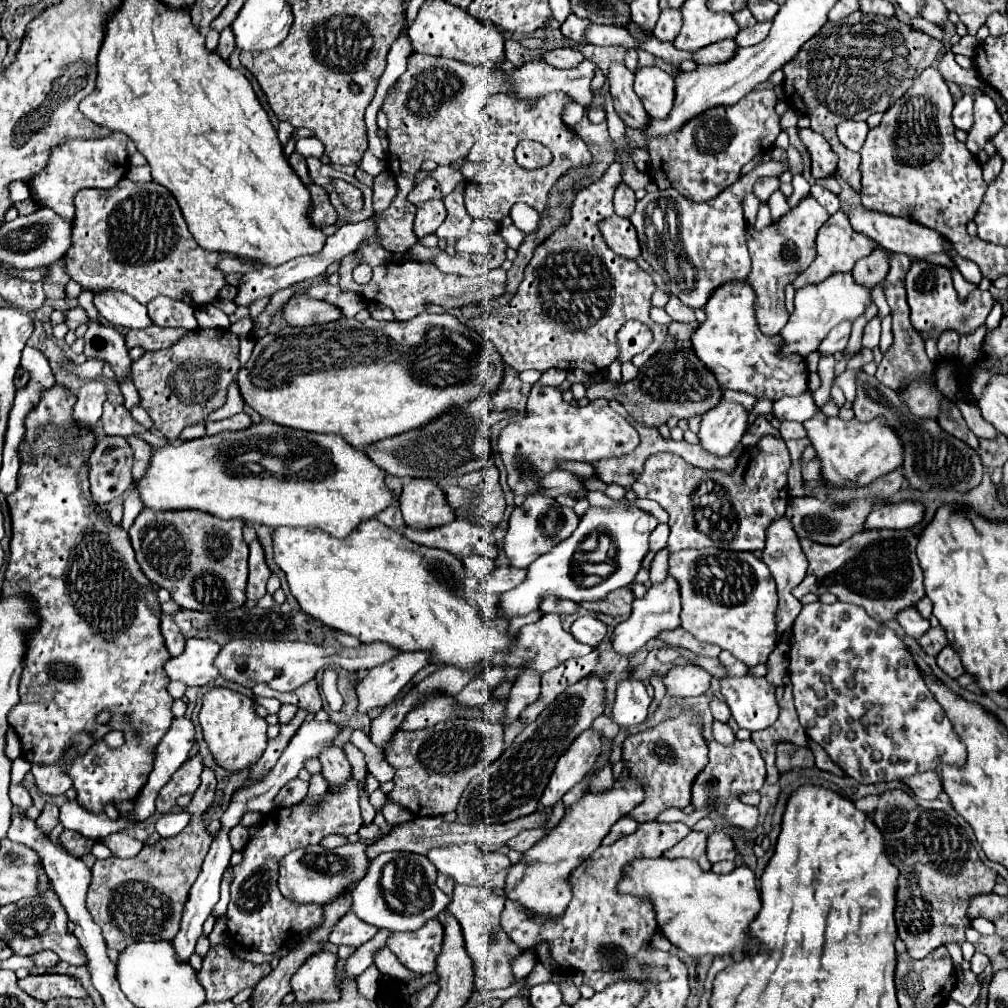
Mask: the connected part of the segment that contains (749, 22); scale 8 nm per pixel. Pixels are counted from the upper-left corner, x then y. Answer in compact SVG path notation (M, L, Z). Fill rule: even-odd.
M743 8L743 10L735 12L735 14L733 14L733 18L737 20L737 24L739 24L741 28L745 28L745 26L755 26L755 24L757 24L755 16L753 16L753 14L751 14L747 8Z

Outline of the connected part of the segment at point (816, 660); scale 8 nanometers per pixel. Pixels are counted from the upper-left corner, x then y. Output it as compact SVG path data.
M845 602L805 604L793 622L791 642L793 644L789 644L789 676L791 676L791 684L793 684L793 696L795 696L795 708L799 714L799 722L803 724L807 736L811 736L817 744L821 744L827 750L827 754L845 770L845 774L849 774L851 778L855 778L861 784L877 784L877 782L901 780L905 776L925 772L925 770L939 770L941 764L963 764L965 744L959 740L957 732L953 730L951 720L947 718L947 714L943 712L943 708L939 706L935 696L929 692L927 684L923 682L923 678L915 666L915 660L911 658L905 642L885 624L869 618L863 608L853 606L853 604L845 604Z

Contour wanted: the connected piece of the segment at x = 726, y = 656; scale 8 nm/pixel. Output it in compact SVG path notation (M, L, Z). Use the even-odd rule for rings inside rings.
M723 650L723 652L719 654L719 662L721 662L721 666L725 668L727 678L733 678L733 676L745 676L745 674L749 672L749 668L747 668L741 660L737 660L731 652L727 652L727 650Z

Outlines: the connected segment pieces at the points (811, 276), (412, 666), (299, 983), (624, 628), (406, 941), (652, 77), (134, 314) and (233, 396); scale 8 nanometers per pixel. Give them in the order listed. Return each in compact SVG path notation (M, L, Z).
M835 212L833 216L829 216L827 224L823 228L819 228L817 232L817 256L815 260L811 262L811 266L807 270L803 270L795 280L793 280L793 286L795 288L803 288L807 284L817 284L817 282L823 282L827 276L835 274L835 272L851 272L853 270L853 264L867 256L871 250L875 248L875 244L871 240L867 240L867 236L855 232L851 228L851 224L847 224L847 218L843 216L843 212Z
M401 652L393 660L371 668L357 686L359 712L389 704L399 690L425 666L431 664L429 652Z
M321 950L309 956L291 978L291 988L299 1002L339 1000L339 990L333 984L337 966L337 954Z
M665 578L663 584L655 584L647 590L647 594L641 600L633 602L633 612L631 616L617 624L613 630L613 638L611 638L611 646L619 656L635 656L645 644L647 640L655 638L661 630L673 630L677 628L679 622L679 612L681 612L681 602L679 602L679 586L673 578Z
M427 920L427 924L415 932L399 932L387 940L387 948L413 972L429 974L435 970L435 958L441 950L443 926L439 920Z
M657 66L639 68L635 72L635 92L651 118L665 118L675 98L673 76Z
M103 292L95 294L93 300L95 308L103 318L107 318L115 326L125 326L125 328L149 328L153 326L153 320L147 314L147 308L139 304L135 298L125 296L123 292Z
M233 380L233 382L229 384L229 398L227 398L227 402L225 402L219 410L215 410L211 416L207 416L207 420L221 420L221 418L229 418L229 416L241 412L243 406L245 406L243 396L241 396L241 392L239 392L239 388L237 388L237 382Z

